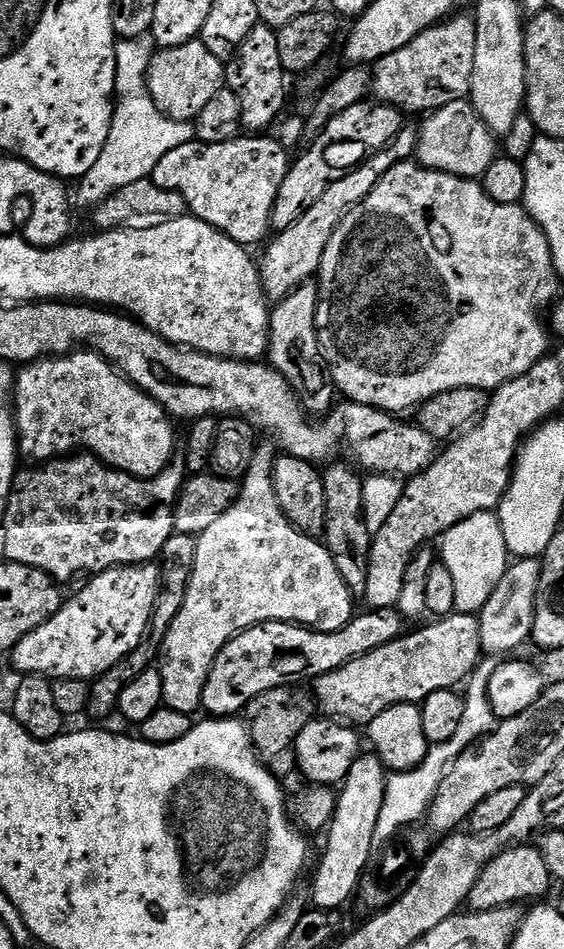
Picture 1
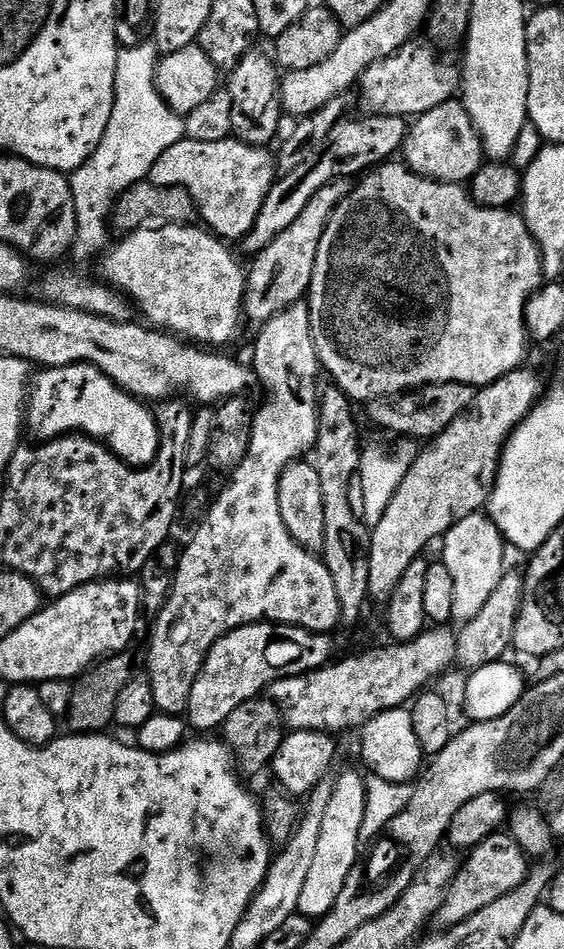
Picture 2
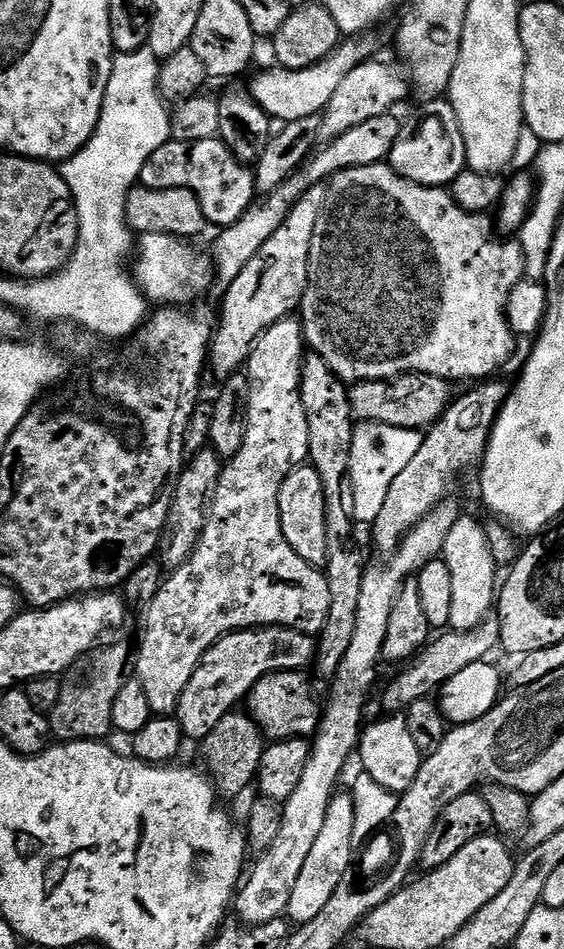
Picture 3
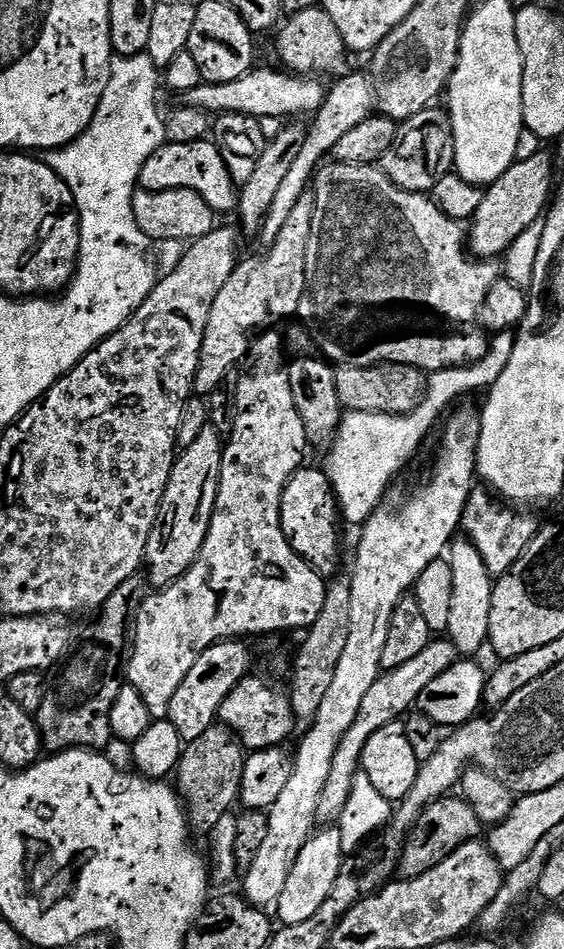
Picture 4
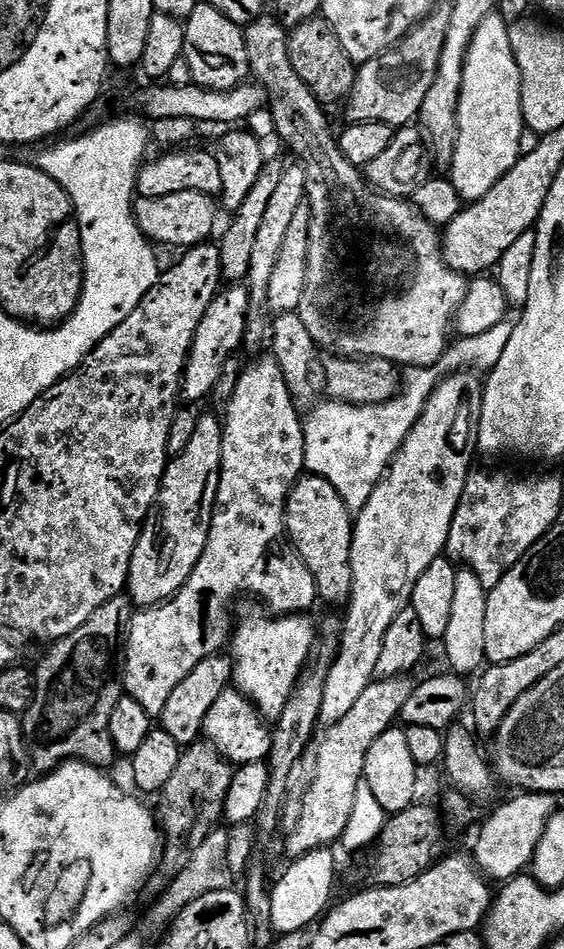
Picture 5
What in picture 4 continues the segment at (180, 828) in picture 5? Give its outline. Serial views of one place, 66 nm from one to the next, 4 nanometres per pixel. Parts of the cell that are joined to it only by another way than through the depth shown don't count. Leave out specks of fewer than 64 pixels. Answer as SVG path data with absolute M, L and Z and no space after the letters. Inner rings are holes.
M219 722L212 724L202 738L194 738L183 745L174 780L193 825L205 824L204 828L209 830L218 818L237 807L245 759L246 749L240 738Z

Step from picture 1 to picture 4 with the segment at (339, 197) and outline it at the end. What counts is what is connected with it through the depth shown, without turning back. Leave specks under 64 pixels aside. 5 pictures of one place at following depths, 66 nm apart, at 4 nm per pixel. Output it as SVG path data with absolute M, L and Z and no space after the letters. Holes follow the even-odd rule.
M304 192L294 206L293 213L286 218L278 238L265 251L266 256L260 262L241 261L231 274L230 282L222 286L218 298L211 306L210 322L202 342L200 369L194 389L197 397L210 397L220 387L226 374L230 374L240 364L238 362L243 356L245 359L249 355L252 344L250 334L256 328L275 325L272 323L294 316L299 311L305 290L304 262L305 248L309 242L311 205L315 200L313 192Z

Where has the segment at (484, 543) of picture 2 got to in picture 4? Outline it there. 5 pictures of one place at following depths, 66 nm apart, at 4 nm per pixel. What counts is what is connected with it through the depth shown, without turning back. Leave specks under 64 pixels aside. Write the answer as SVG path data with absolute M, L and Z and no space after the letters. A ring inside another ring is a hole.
M467 538L453 539L446 559L450 570L454 570L454 599L450 602L450 626L446 636L461 657L472 658L477 655L475 652L480 647L488 644L494 578L486 570L482 554L478 554L476 547Z

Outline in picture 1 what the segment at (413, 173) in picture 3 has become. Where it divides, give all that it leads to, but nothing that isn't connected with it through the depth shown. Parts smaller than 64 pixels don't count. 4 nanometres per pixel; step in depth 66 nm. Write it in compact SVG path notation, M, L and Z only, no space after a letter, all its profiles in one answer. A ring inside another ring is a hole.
M467 99L450 102L432 112L425 120L428 121L418 128L414 155L424 167L475 180L483 177L498 157L497 137L493 136L486 122L476 113L476 107Z

